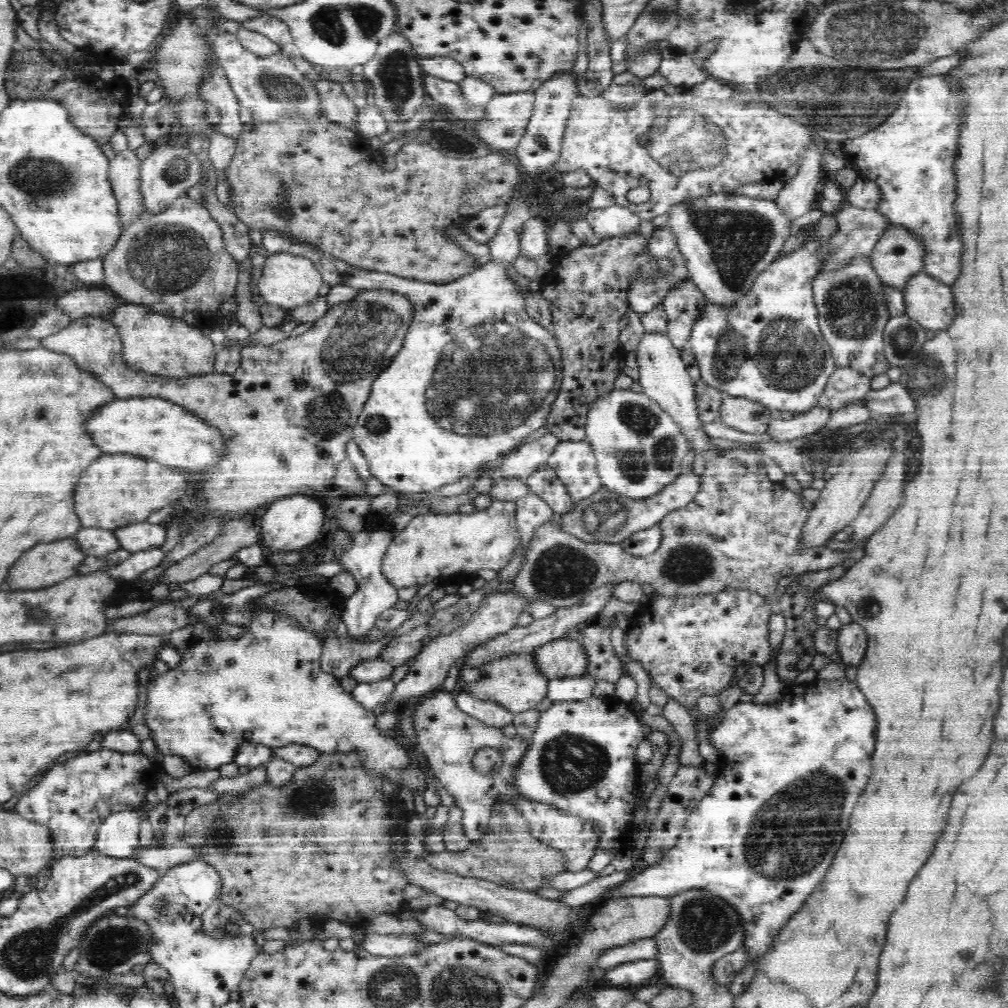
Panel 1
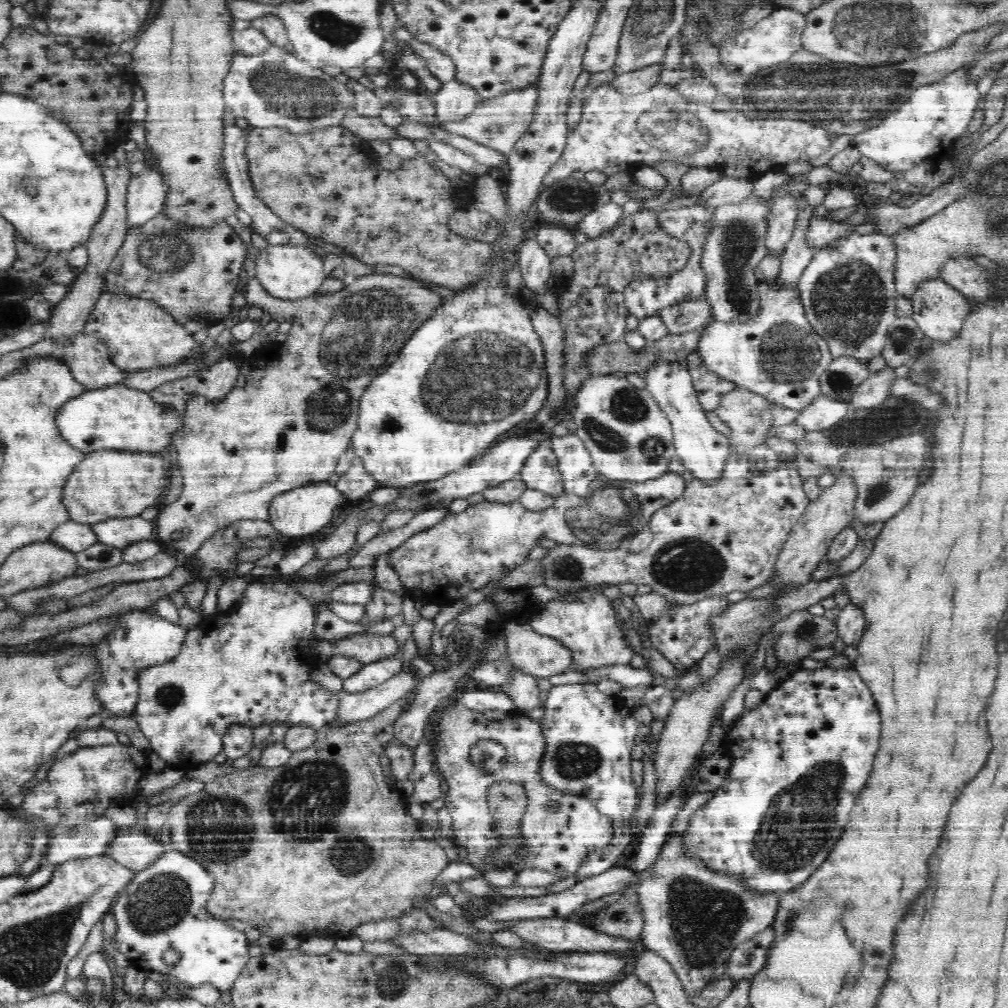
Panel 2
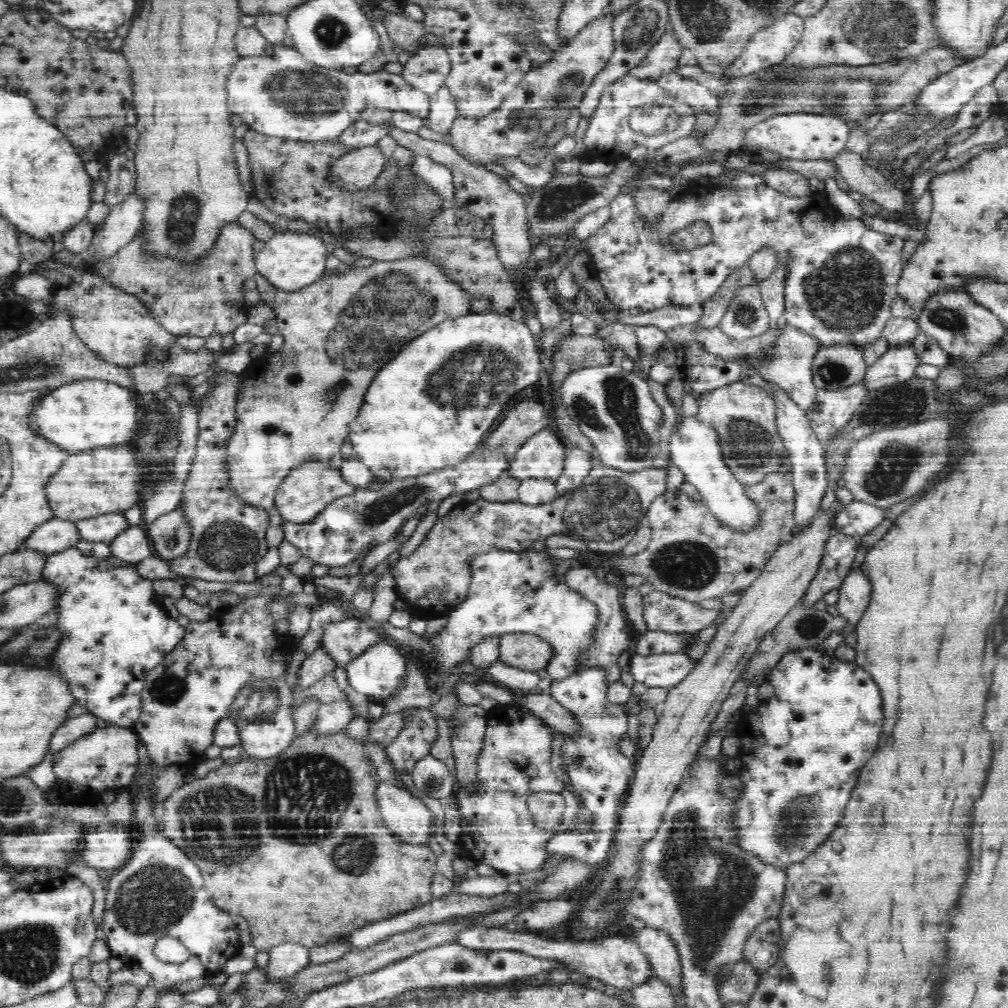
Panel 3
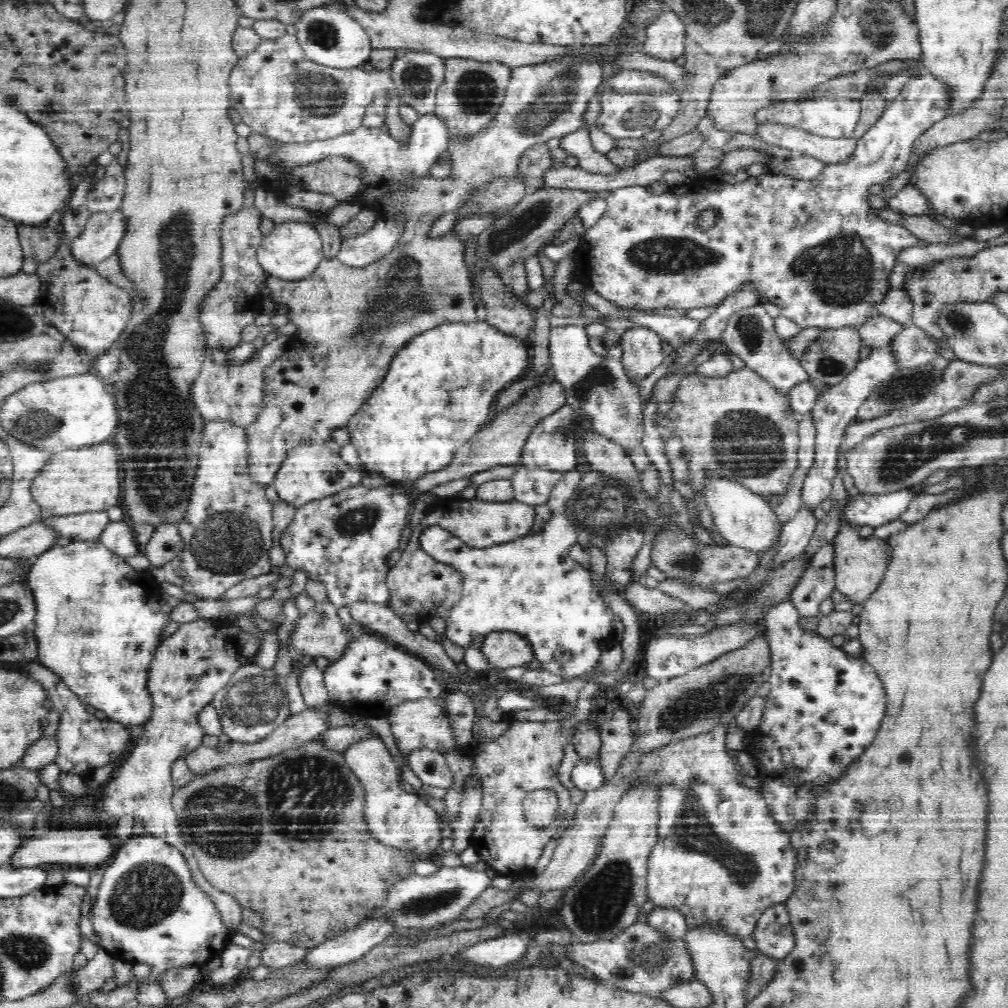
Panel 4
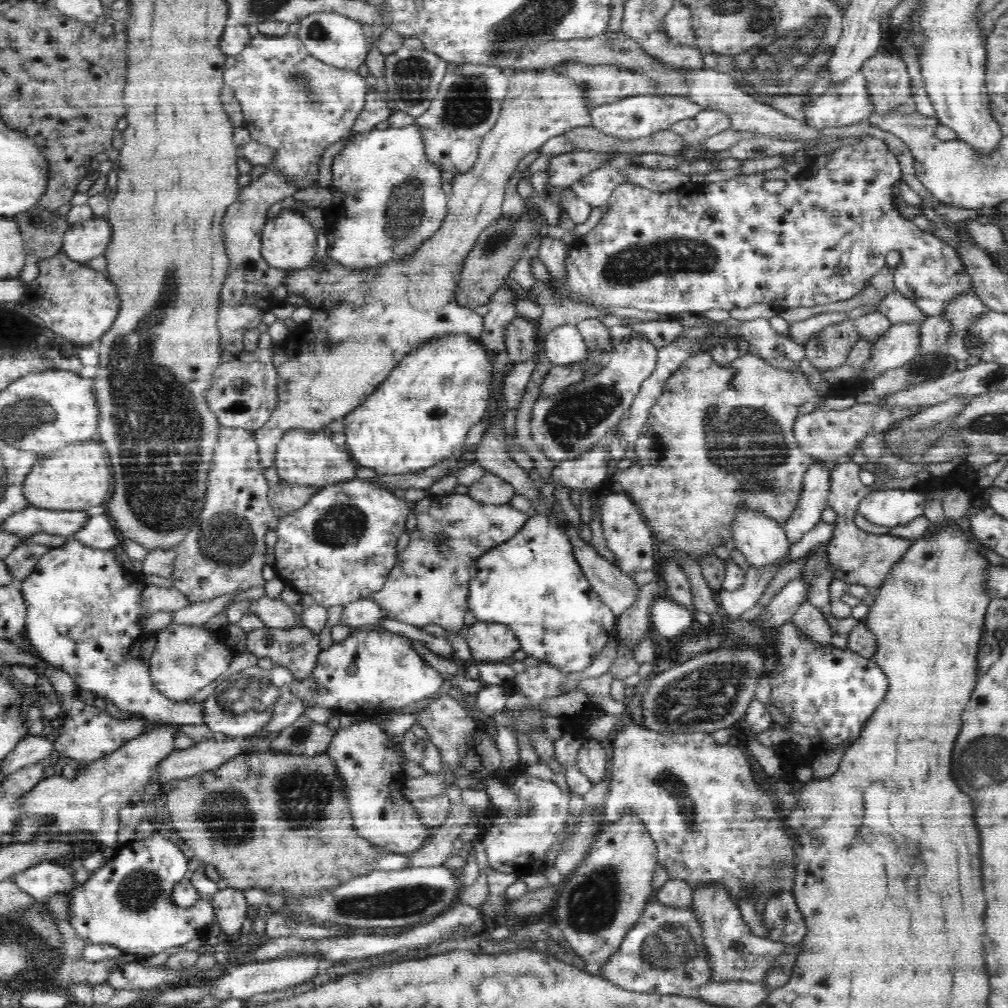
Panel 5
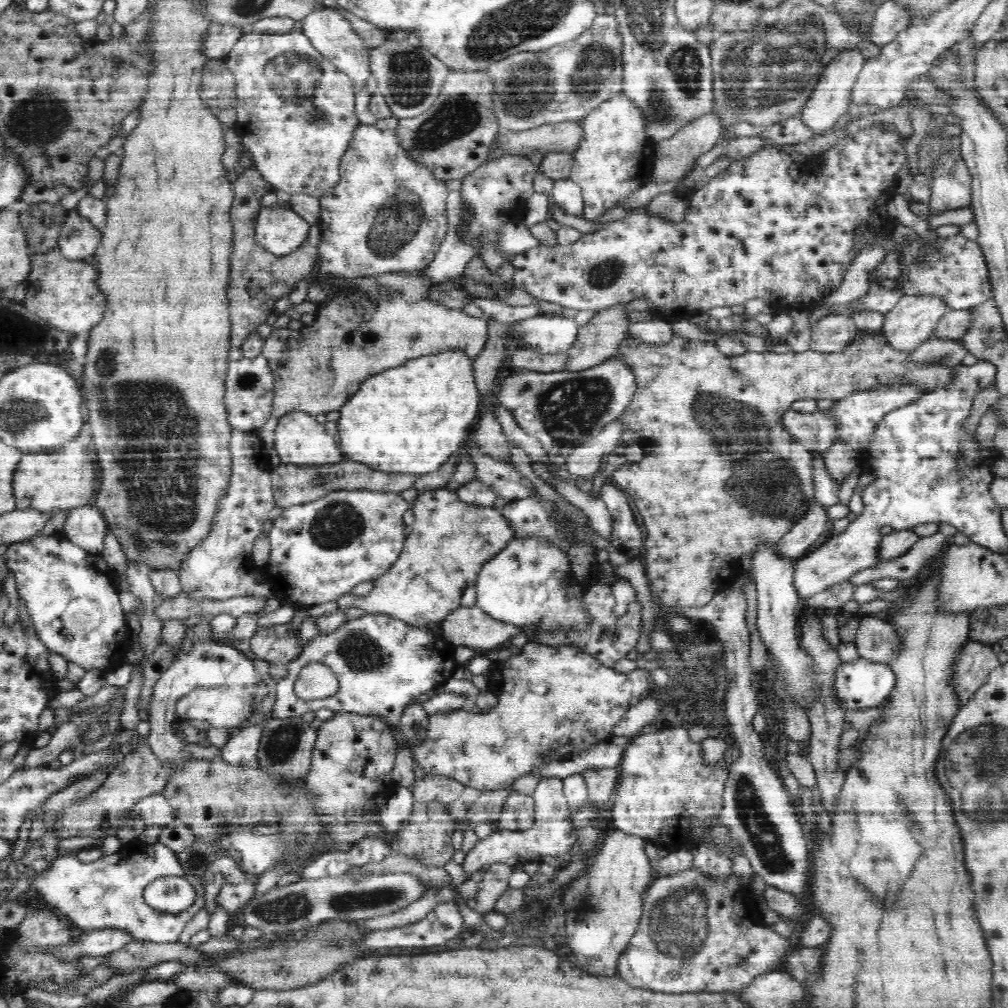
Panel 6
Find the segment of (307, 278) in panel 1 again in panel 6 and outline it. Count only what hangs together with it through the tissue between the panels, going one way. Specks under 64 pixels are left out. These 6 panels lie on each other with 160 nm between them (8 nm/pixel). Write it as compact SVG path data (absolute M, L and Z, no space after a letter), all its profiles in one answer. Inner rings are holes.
M282 204L261 207L256 219L257 243L278 259L300 250L306 244L312 226Z

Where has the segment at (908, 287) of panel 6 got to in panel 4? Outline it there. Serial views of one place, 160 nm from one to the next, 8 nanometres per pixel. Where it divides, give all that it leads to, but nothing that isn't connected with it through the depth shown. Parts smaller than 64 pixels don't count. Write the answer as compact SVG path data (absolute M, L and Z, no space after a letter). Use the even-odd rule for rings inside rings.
M926 71L925 74L920 75L918 78L908 81L889 106L886 106L882 117L866 131L863 137L857 140L856 152L850 162L843 165L826 165L824 172L813 178L812 180L792 179L792 177L782 177L766 173L761 177L749 178L745 181L735 184L719 182L708 189L700 189L698 191L691 191L687 187L672 189L665 195L652 197L646 194L646 189L641 186L626 187L610 191L604 196L607 202L606 212L602 218L589 228L583 237L579 240L578 249L573 252L576 257L576 262L582 266L582 274L586 284L600 296L603 296L611 303L617 306L624 307L639 307L640 309L654 309L654 308L671 308L674 310L688 310L690 308L700 308L706 306L714 308L720 304L728 294L734 292L738 288L738 284L746 282L746 280L753 280L757 282L759 291L766 300L771 300L779 306L782 316L788 320L794 321L794 326L804 330L805 328L818 328L818 330L840 331L842 329L850 329L852 331L861 331L862 327L868 326L870 320L882 315L880 306L884 304L886 296L892 291L890 282L893 268L898 263L898 256L904 248L917 245L919 238L912 235L910 231L896 226L895 224L886 223L882 219L878 219L866 200L868 188L872 184L884 183L886 180L896 176L901 172L902 168L906 166L910 152L912 152L913 144L917 142L918 138L928 131L929 128L934 127L940 120L945 120L948 116L952 116L953 100L957 99L956 88L953 84L949 83L944 76L936 76L935 74ZM703 211L712 211L716 215L715 225L706 232L698 231L695 226L697 214Z

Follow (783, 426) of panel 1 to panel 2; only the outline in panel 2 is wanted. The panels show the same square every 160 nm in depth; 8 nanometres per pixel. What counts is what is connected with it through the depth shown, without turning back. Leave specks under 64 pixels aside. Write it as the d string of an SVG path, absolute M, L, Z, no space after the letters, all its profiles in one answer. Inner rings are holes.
M820 395L810 406L802 409L794 425L804 432L823 431L848 416L848 403Z

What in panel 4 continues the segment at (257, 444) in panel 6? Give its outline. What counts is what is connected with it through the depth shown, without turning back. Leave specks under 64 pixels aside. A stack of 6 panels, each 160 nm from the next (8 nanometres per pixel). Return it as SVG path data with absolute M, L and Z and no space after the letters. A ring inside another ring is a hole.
M215 417L214 420L203 420L202 430L199 433L198 440L198 463L196 464L194 483L191 485L190 493L188 493L188 500L184 510L182 510L182 516L178 518L178 534L182 536L184 540L184 546L181 550L181 556L176 556L170 562L162 564L162 566L156 566L150 569L150 574L155 577L159 582L170 582L170 584L176 584L176 586L182 587L183 590L192 595L197 595L203 600L214 599L218 600L225 596L227 590L232 588L235 584L240 584L247 578L254 578L260 576L260 574L266 574L272 570L272 564L270 563L270 550L272 550L274 532L273 526L273 505L266 498L264 491L260 491L255 487L250 480L247 479L247 461L246 456L246 441L244 441L244 427L234 424L229 417Z

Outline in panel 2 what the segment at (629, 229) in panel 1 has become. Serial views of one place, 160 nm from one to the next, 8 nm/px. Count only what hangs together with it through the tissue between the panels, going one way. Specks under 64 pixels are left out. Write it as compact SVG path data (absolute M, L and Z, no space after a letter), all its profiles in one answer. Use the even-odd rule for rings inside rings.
M612 201L606 202L600 208L588 213L579 223L579 230L588 238L600 236L602 232L614 228L624 218L624 208Z

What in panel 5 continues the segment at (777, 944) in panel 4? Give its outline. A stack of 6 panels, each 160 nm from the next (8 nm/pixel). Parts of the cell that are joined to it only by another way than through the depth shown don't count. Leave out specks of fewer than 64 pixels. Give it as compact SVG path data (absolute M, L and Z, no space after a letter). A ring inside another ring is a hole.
M778 892L766 902L763 921L768 937L775 942L798 944L806 936L806 923L795 906L794 893Z

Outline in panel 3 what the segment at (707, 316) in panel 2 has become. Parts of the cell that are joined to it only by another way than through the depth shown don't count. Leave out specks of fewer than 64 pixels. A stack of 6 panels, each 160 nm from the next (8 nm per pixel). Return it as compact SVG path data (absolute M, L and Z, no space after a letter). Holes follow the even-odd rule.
M702 303L672 305L659 308L654 312L638 314L638 316L623 315L622 323L634 326L648 326L654 324L666 332L687 326L694 326L700 320L704 308Z

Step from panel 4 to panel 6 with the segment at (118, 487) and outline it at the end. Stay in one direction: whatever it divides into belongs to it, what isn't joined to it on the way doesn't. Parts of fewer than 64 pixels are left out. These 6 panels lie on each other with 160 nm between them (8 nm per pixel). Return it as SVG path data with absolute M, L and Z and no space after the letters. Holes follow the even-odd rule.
M82 436L50 451L25 452L13 480L17 510L33 509L54 514L88 504L96 488L94 480L90 480L90 462L94 464L88 452L88 440Z

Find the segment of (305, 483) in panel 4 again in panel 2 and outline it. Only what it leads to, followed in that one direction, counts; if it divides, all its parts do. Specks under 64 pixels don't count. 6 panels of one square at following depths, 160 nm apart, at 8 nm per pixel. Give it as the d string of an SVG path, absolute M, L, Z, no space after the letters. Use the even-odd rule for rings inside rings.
M328 483L321 487L298 488L292 492L284 492L273 501L267 521L274 528L274 531L276 530L278 534L282 535L284 540L307 536L315 538L320 534L322 528L332 524L341 503L344 501L344 497L337 488Z

